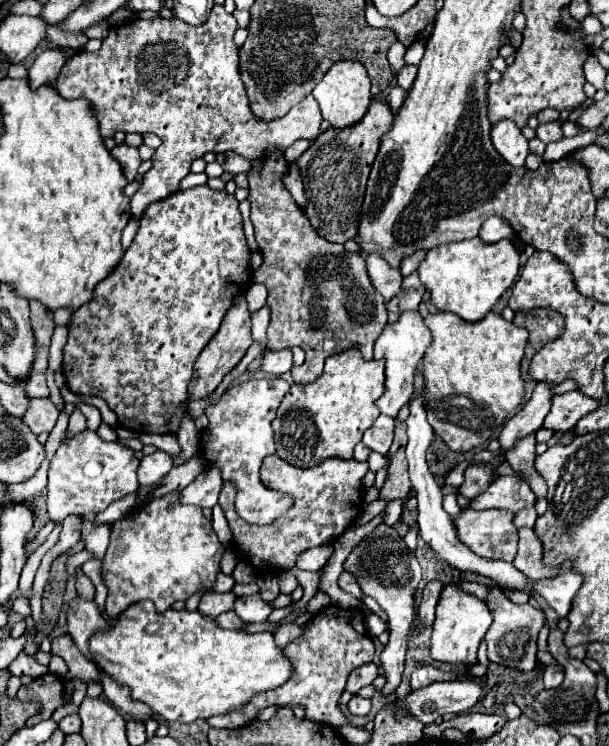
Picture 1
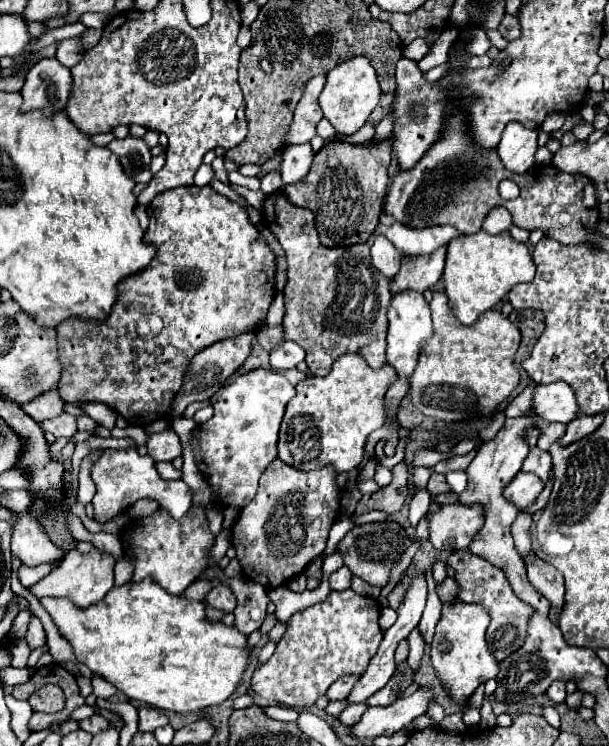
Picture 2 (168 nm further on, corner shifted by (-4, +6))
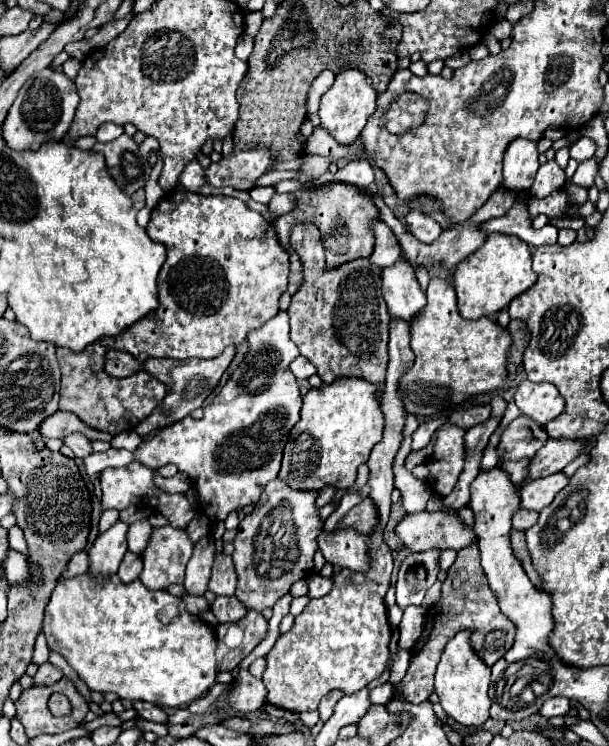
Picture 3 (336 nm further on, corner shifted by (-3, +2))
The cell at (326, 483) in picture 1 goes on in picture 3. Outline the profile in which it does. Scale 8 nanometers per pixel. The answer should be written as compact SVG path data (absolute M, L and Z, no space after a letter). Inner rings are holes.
M273 479L265 487L253 513L239 523L239 533L233 541L233 563L239 575L235 595L247 609L263 611L265 607L273 607L295 581L311 575L313 555L317 551L315 537L323 529L315 499L317 493L297 493L283 481Z

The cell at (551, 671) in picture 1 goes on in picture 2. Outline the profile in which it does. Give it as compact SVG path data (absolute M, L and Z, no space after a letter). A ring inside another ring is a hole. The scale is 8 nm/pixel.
M554 681L550 687L548 687L548 691L546 691L546 695L552 699L552 701L556 701L556 703L560 703L560 701L564 701L564 697L566 697L566 689L564 689L564 681Z

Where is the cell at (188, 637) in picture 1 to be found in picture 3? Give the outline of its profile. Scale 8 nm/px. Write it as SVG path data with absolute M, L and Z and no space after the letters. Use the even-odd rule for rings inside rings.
M77 575L77 577L71 577L71 579L65 579L61 583L57 583L57 587L53 589L51 593L51 599L45 607L45 619L43 619L43 633L47 637L47 645L51 651L63 655L67 659L67 663L77 671L79 679L85 681L85 685L91 689L91 691L101 691L101 693L117 693L121 699L125 701L149 701L149 703L157 703L157 705L165 705L165 707L187 707L191 701L203 697L215 683L215 677L217 677L217 665L215 665L215 649L217 649L217 639L215 639L215 633L213 633L213 627L209 627L207 623L203 623L199 617L187 613L185 609L185 603L179 599L179 597L173 597L171 593L167 591L151 591L147 589L139 579L137 581L131 581L131 583L123 583L117 575L109 575L101 581L101 577L93 579L91 575Z

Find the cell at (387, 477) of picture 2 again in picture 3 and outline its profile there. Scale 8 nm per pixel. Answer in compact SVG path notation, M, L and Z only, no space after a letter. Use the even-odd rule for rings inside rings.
M523 381L517 387L515 403L521 409L521 413L533 417L535 421L541 421L543 425L553 417L559 417L561 411L565 411L563 397L551 383Z

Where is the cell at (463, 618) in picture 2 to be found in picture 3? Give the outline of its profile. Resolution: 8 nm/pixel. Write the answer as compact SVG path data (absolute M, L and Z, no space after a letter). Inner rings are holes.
M469 631L457 633L445 647L435 673L435 693L445 713L463 727L481 727L489 719L489 677L491 669L479 661L469 645Z

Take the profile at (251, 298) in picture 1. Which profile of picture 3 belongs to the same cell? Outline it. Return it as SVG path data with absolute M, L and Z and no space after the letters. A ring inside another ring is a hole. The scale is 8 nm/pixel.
M301 355L289 365L289 369L293 371L293 375L295 375L297 379L309 379L311 375L317 373L317 369L309 363L309 359L305 359L305 357L301 357Z

